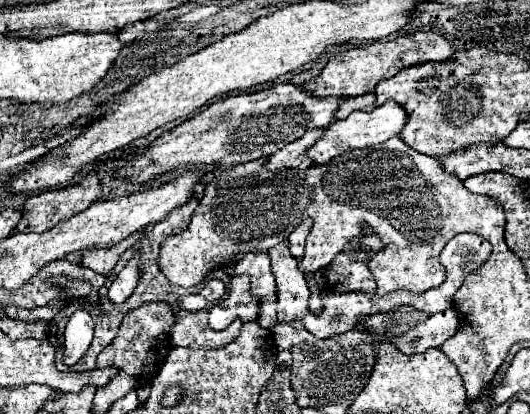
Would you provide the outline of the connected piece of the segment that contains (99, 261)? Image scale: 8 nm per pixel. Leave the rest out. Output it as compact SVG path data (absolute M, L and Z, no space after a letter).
M135 233L135 235L131 235L131 237L123 239L123 241L119 241L119 243L117 243L117 245L113 245L113 247L89 249L89 251L85 251L85 253L83 253L81 265L85 265L85 267L93 269L95 273L111 275L111 271L113 271L113 267L115 267L117 259L119 259L119 255L121 255L125 249L133 247L133 243L135 243L137 239L141 239L141 235L143 235L143 233Z

